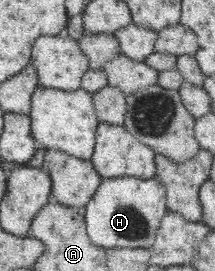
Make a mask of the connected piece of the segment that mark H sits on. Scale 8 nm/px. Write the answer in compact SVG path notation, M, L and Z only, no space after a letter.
M129 176L103 178L97 191L83 208L86 231L94 245L106 250L119 248L149 248L153 246L159 223L169 212L165 186L157 179Z

